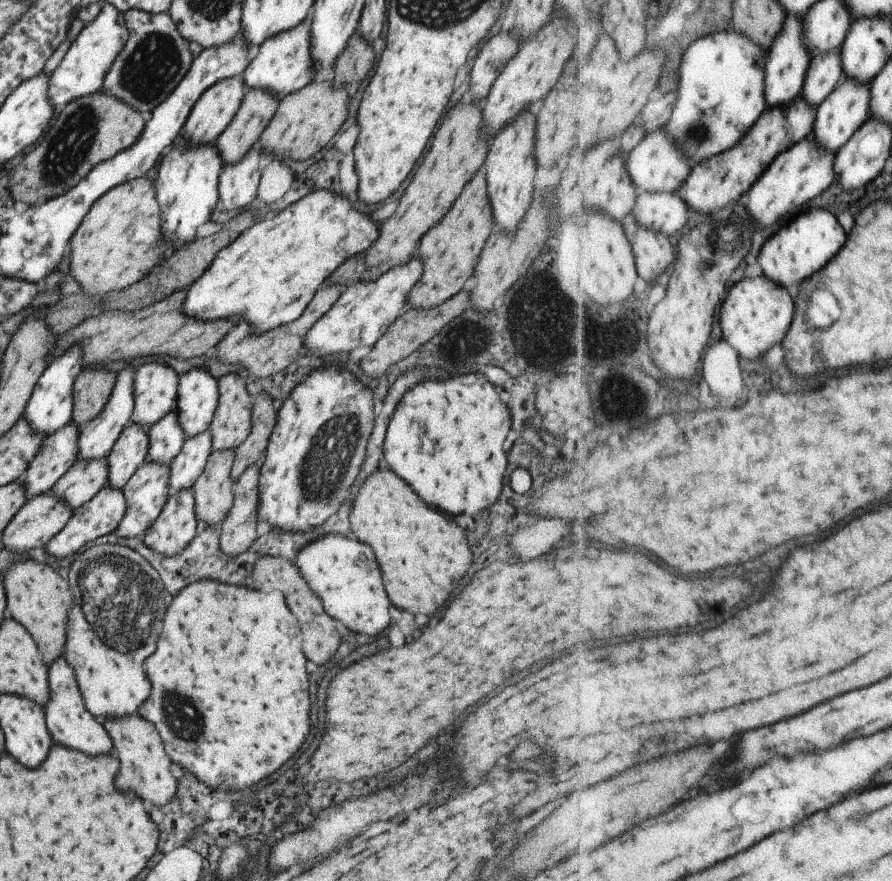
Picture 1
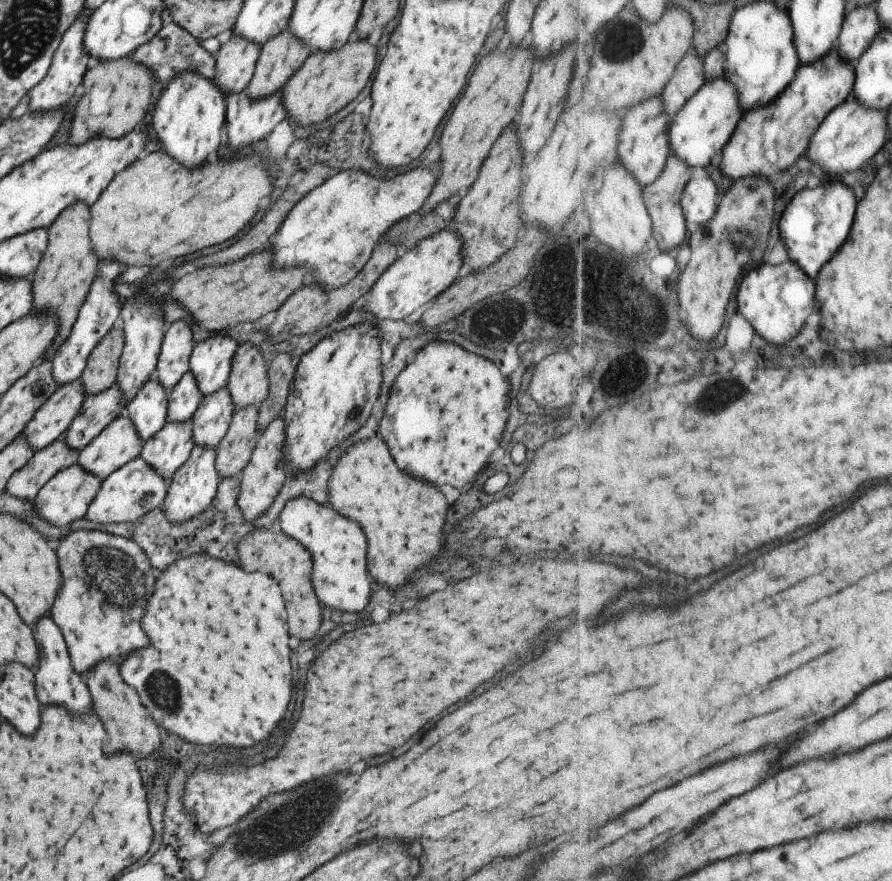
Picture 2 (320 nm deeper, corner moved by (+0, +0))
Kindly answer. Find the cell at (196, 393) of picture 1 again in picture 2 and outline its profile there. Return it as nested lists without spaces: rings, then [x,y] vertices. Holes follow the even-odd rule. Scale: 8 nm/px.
[[[225,332],[208,334],[203,341],[194,343],[188,370],[193,373],[202,396],[226,384],[237,345],[234,335]]]

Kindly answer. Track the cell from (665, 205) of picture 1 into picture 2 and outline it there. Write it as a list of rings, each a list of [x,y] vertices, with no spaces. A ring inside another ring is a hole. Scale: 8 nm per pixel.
[[[713,178],[691,179],[682,194],[682,207],[689,222],[706,225],[718,213],[721,194]]]

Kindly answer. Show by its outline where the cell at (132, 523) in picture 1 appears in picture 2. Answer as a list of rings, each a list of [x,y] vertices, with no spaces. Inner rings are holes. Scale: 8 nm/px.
[[[192,419],[183,422],[165,422],[142,443],[138,454],[160,477],[169,480],[171,475],[187,460],[194,447]]]

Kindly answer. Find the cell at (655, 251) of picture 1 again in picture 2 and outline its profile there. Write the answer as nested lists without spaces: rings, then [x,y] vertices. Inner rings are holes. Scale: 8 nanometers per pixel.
[[[672,154],[662,176],[654,183],[644,187],[644,198],[654,222],[653,237],[659,248],[664,251],[671,250],[675,246],[681,246],[687,238],[687,222],[685,222],[686,214],[682,207],[682,194],[687,183],[692,179],[691,170],[693,168],[690,164],[687,164],[681,157]]]

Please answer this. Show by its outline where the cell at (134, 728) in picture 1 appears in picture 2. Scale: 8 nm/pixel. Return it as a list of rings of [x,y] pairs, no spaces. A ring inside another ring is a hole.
[[[99,661],[86,670],[83,681],[87,685],[93,710],[99,716],[103,728],[107,730],[107,739],[102,742],[103,754],[108,756],[116,750],[117,752],[127,750],[135,752],[137,756],[147,756],[158,749],[160,743],[158,724],[140,703],[135,690],[123,682],[116,662]]]

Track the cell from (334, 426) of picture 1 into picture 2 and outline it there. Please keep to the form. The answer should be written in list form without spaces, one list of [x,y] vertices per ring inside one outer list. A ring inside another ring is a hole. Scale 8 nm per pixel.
[[[367,323],[356,324],[331,333],[315,343],[315,346],[300,356],[294,368],[289,394],[281,417],[284,420],[284,463],[294,473],[302,473],[329,454],[330,450],[350,436],[369,416],[382,383],[379,367],[379,342],[383,334],[377,327]]]

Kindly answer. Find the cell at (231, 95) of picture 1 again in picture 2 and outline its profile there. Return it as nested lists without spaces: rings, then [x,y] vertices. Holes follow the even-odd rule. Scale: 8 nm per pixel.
[[[231,33],[213,55],[215,76],[211,82],[227,96],[245,90],[253,76],[260,46]]]

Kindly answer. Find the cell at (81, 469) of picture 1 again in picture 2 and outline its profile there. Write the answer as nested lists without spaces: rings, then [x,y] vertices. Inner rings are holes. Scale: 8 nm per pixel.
[[[123,412],[79,450],[76,462],[83,470],[103,480],[127,461],[137,457],[142,443],[135,425]]]

